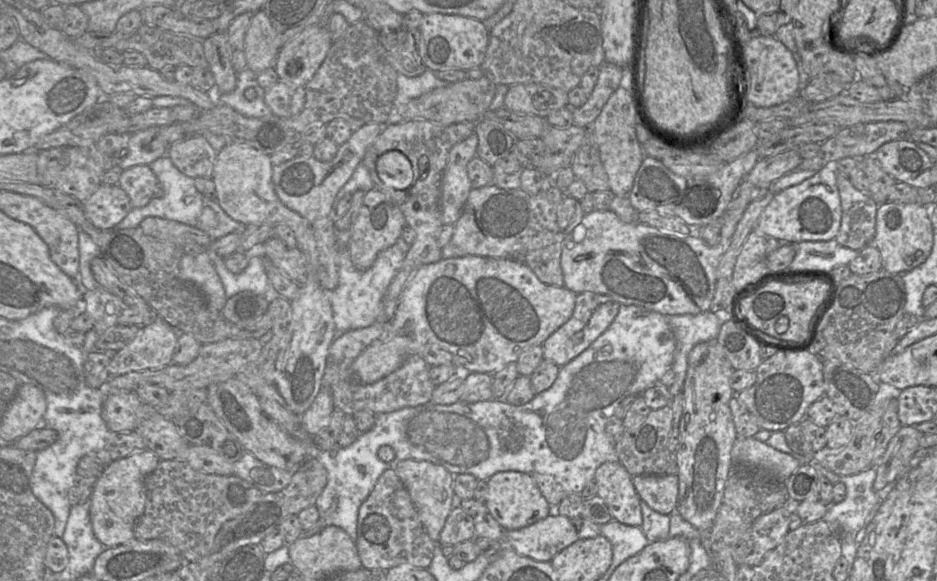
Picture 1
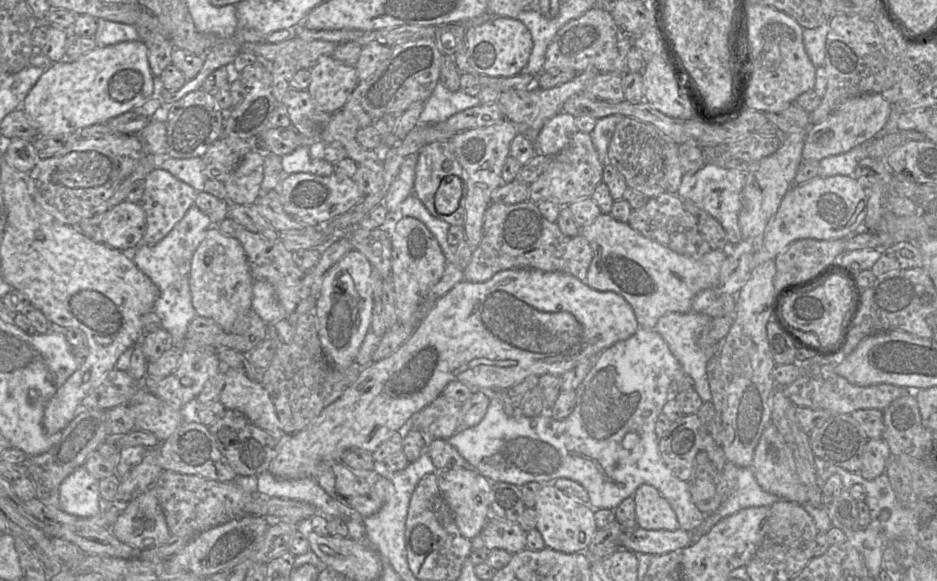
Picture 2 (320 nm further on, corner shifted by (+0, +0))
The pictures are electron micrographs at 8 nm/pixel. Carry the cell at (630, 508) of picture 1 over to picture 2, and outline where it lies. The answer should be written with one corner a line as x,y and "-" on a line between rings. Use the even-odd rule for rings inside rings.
643,484
633,495
638,527
646,530
678,530
677,516
663,495
652,485

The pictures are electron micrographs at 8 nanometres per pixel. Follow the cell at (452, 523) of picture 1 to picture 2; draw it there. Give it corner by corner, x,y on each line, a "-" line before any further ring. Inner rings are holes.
490,516
481,533
484,546
488,550
504,549
511,554
527,548
526,531
517,523

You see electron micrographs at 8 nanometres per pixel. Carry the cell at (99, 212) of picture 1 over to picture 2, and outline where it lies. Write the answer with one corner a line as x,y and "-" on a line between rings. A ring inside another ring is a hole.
123,201
102,217
98,225
98,240
121,251
138,247
146,231
146,215
139,203

